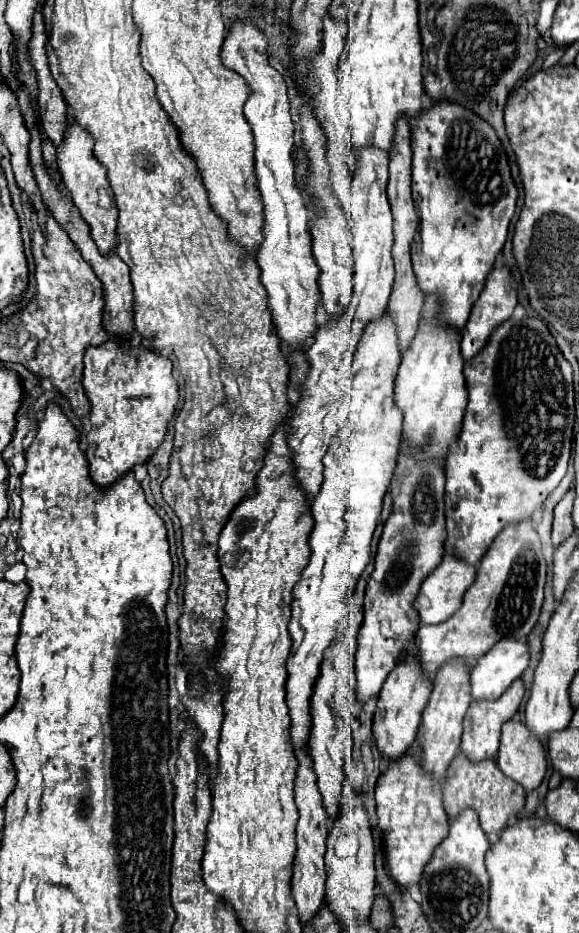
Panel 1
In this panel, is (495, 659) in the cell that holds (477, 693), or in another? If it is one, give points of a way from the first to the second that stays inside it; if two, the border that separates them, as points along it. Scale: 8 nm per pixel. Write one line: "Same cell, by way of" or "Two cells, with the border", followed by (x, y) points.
Same cell, by way of (484, 676)

